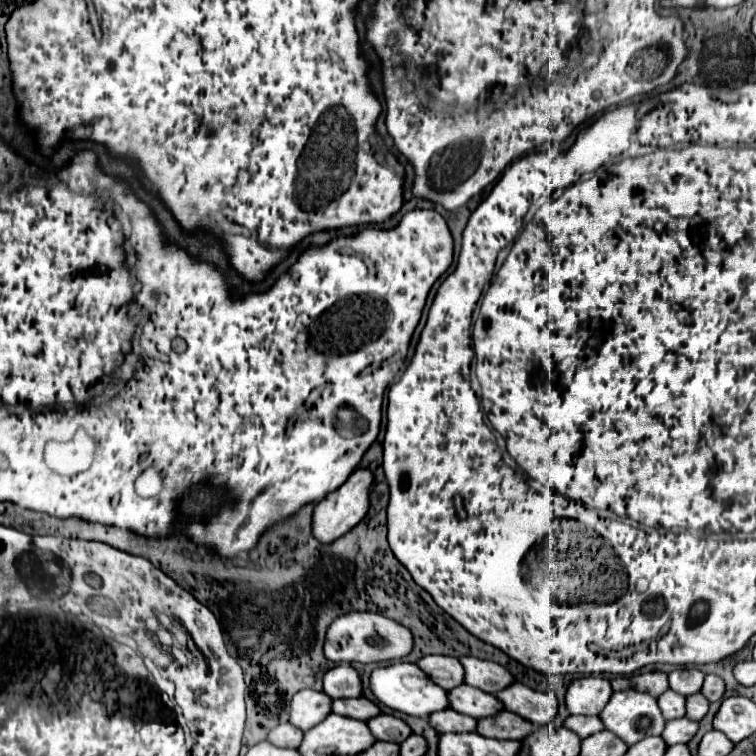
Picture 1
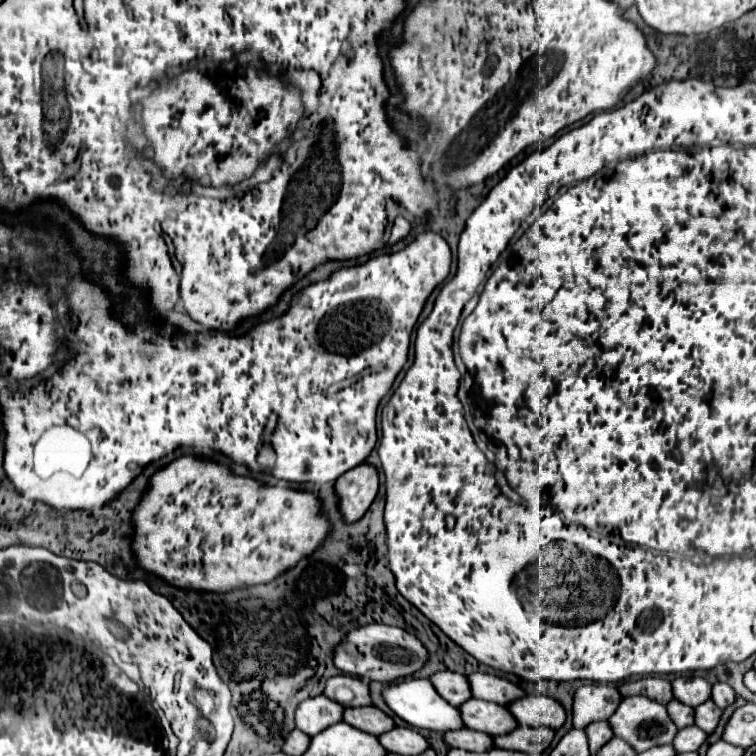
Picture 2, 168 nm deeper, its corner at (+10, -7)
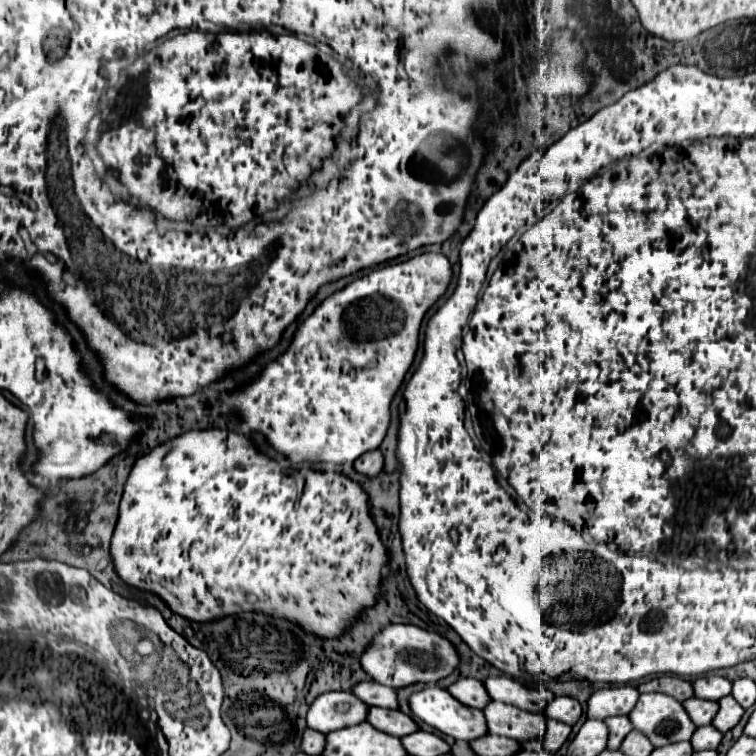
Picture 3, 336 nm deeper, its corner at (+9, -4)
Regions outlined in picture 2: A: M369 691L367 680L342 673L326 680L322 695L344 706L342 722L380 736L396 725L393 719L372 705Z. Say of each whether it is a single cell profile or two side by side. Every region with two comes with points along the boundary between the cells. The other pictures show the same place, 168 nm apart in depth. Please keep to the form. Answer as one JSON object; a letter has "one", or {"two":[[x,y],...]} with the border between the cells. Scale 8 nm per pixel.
{"A":{"two":[[371,705],[357,706],[344,707]]}}

